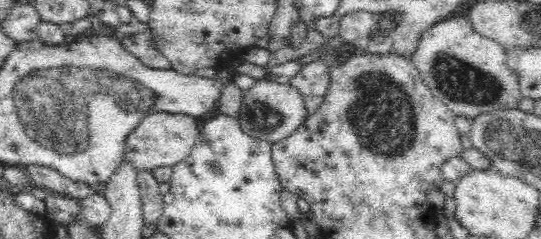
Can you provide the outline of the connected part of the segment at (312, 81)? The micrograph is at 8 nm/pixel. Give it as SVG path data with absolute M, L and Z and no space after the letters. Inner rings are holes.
M314 60L302 66L295 76L290 77L290 83L297 87L305 98L307 117L312 116L323 103L327 93L329 69L331 64Z

